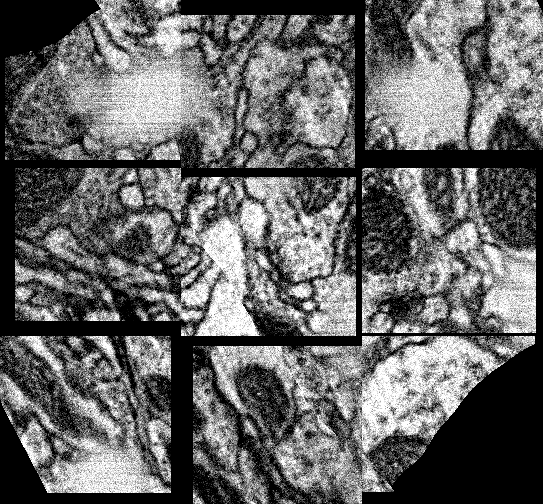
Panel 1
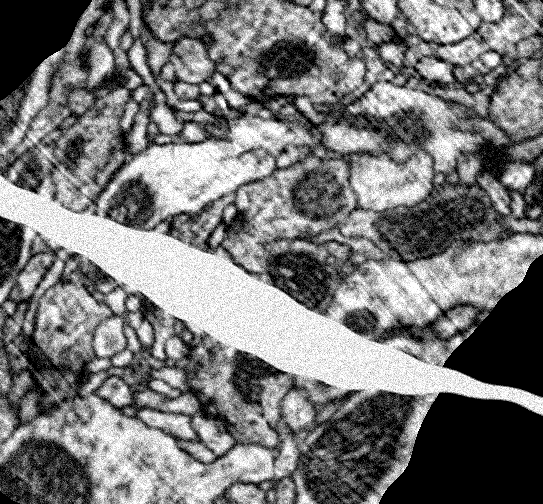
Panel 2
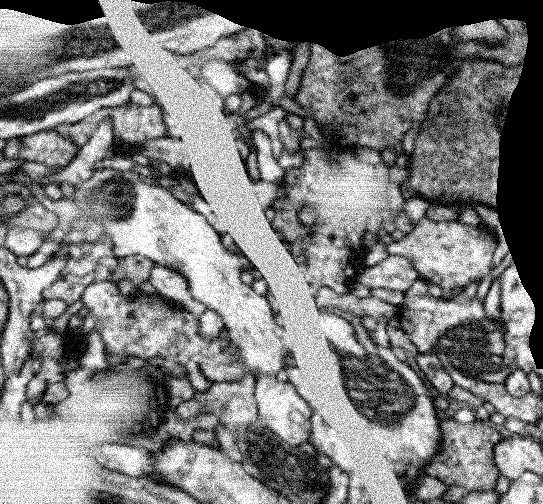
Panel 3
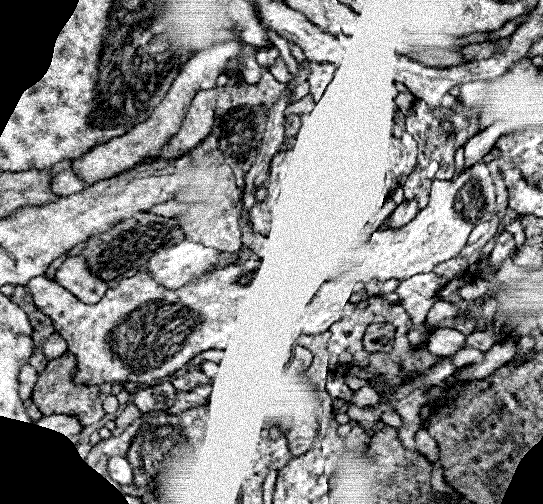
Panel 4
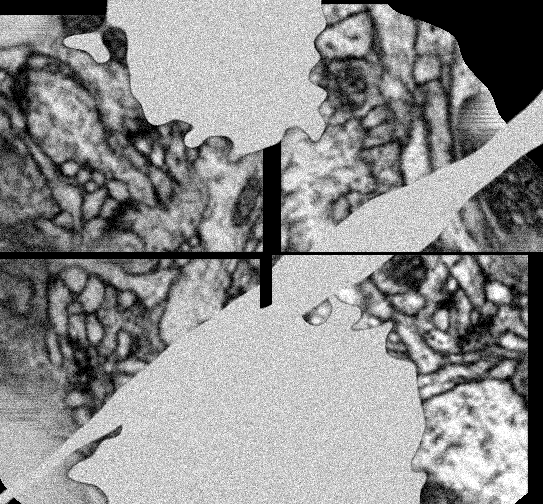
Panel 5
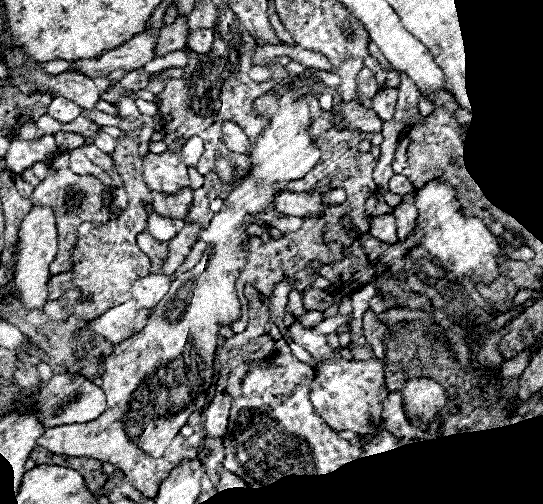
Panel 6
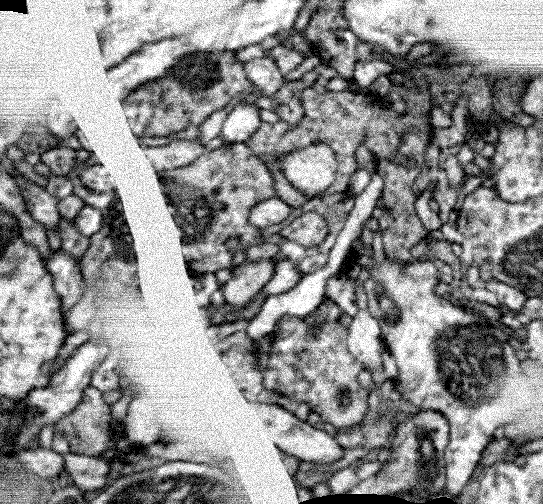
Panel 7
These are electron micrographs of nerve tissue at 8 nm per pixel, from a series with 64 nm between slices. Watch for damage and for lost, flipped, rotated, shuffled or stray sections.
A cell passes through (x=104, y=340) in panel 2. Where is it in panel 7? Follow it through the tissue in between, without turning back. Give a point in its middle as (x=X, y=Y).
(x=88, y=220)

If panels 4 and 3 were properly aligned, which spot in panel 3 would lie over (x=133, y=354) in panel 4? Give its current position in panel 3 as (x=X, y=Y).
(x=404, y=405)

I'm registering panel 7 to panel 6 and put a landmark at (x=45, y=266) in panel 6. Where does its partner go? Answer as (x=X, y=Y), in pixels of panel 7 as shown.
(x=297, y=423)

